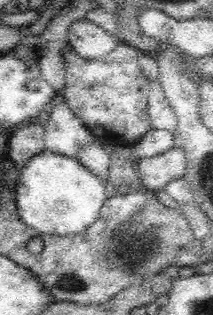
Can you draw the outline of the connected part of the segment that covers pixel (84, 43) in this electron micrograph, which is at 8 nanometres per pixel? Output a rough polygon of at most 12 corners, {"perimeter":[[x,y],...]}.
{"perimeter":[[87,18],[75,20],[68,44],[84,59],[105,56],[117,34]]}

